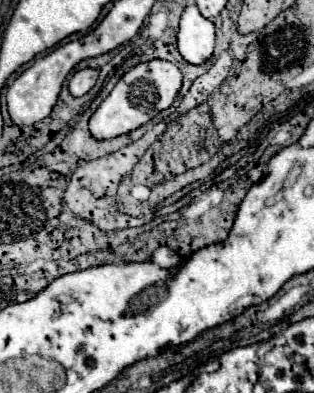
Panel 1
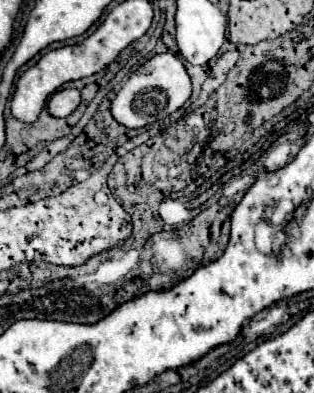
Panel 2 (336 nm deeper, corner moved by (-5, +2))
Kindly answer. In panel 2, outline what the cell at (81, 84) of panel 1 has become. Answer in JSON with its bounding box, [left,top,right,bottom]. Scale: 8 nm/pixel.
[47,89,81,117]

